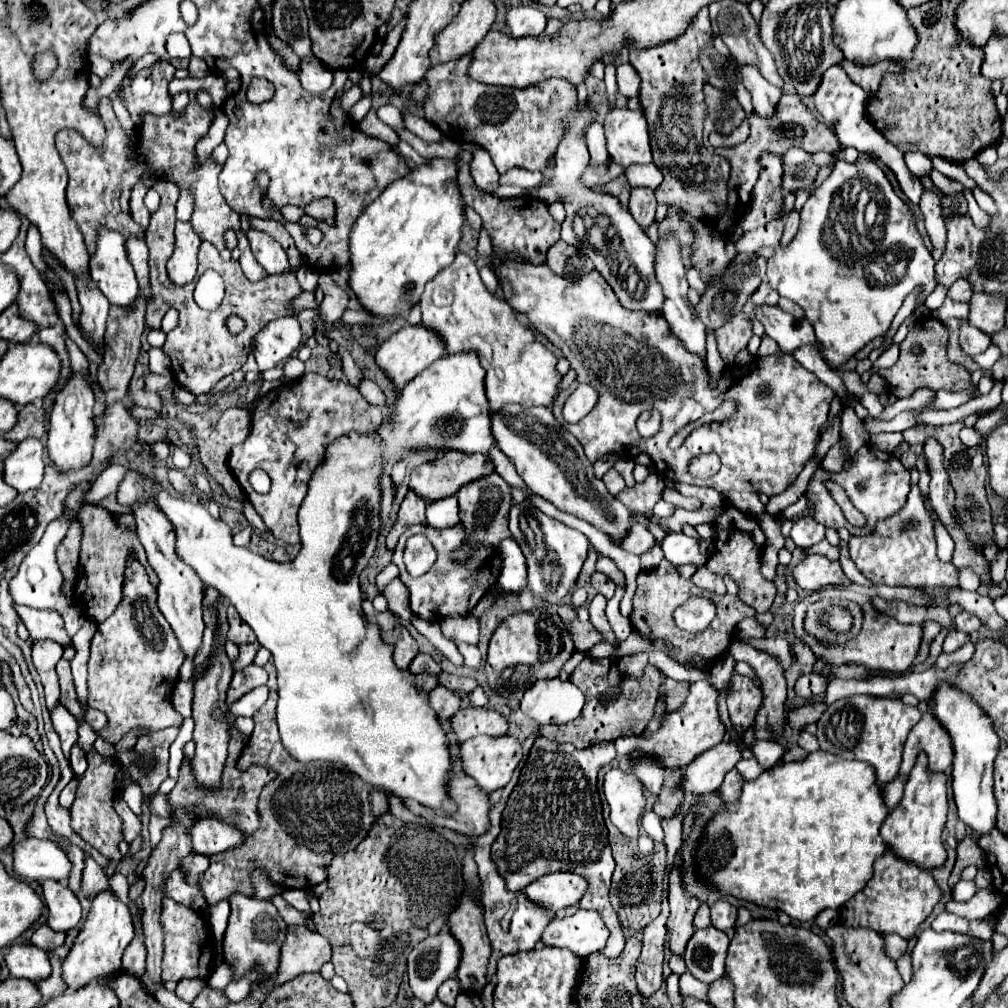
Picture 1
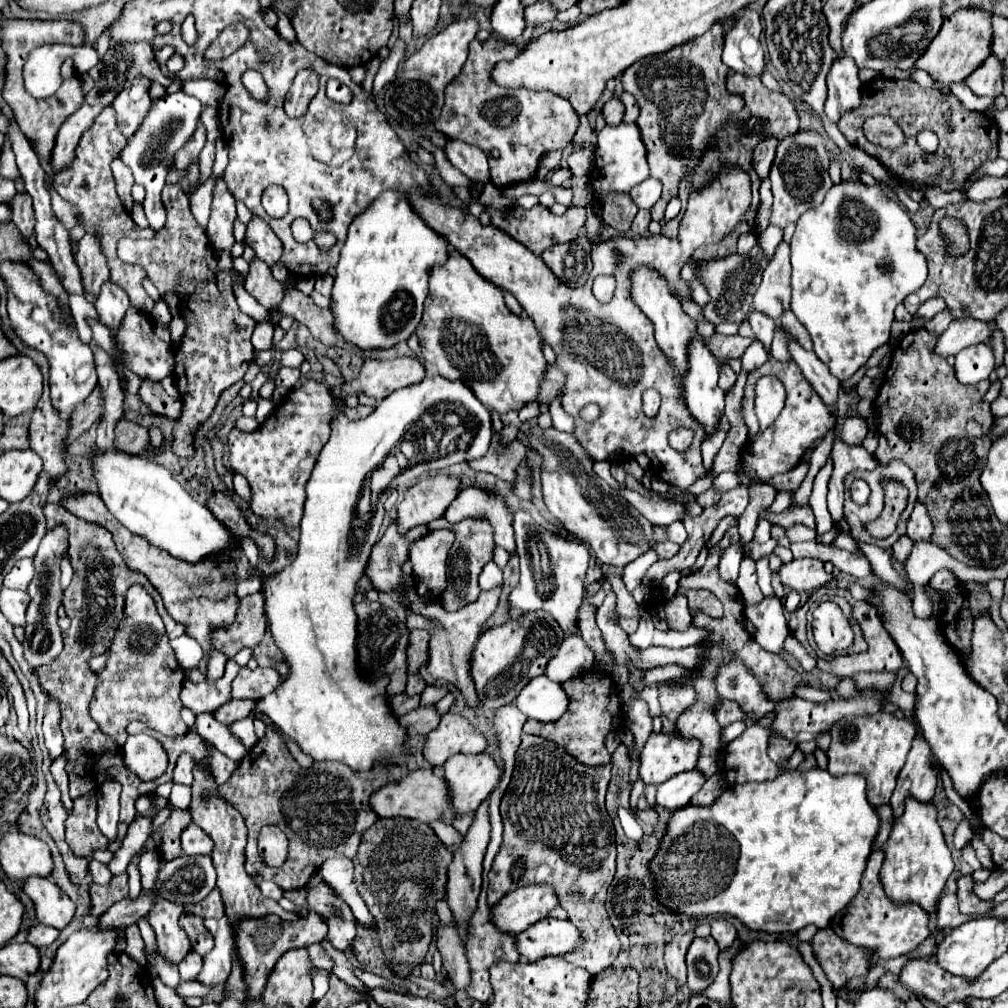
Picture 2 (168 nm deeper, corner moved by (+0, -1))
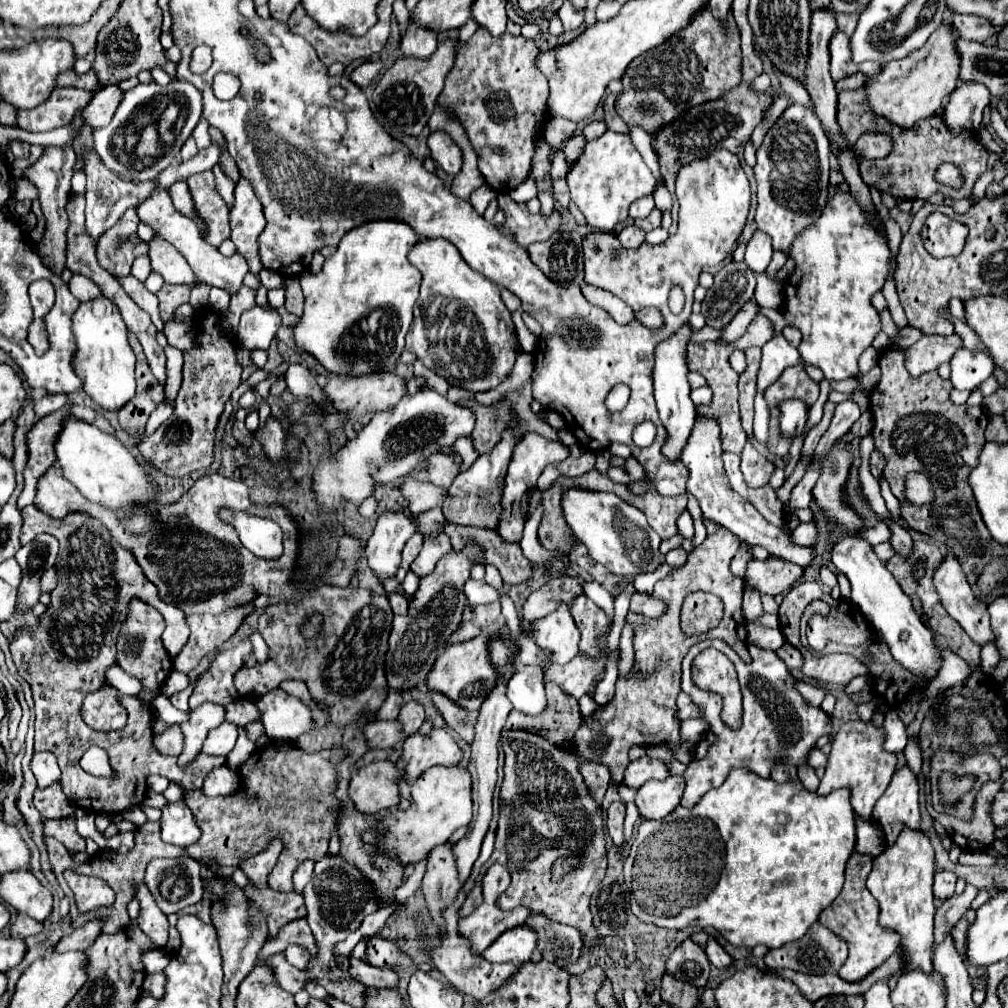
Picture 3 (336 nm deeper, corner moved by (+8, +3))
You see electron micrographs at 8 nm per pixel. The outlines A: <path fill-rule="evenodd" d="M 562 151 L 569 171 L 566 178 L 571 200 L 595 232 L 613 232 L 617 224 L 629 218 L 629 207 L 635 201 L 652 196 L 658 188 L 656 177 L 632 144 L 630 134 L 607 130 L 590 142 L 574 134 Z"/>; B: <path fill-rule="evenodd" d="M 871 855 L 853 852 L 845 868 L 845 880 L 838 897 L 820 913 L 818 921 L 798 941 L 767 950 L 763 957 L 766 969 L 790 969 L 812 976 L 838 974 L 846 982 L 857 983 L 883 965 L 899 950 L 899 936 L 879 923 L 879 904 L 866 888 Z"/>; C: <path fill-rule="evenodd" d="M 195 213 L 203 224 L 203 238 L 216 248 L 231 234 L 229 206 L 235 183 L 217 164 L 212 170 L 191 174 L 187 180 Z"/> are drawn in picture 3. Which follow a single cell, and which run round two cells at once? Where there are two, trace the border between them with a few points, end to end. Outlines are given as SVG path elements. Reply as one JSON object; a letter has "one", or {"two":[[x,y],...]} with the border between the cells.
{"A":{"two":[[586,141],[577,161],[569,171]]},"B":{"two":[[818,922],[831,929],[846,944],[846,958],[837,970],[837,973]]},"C":{"two":[[212,170],[216,180],[216,189],[229,205]]}}

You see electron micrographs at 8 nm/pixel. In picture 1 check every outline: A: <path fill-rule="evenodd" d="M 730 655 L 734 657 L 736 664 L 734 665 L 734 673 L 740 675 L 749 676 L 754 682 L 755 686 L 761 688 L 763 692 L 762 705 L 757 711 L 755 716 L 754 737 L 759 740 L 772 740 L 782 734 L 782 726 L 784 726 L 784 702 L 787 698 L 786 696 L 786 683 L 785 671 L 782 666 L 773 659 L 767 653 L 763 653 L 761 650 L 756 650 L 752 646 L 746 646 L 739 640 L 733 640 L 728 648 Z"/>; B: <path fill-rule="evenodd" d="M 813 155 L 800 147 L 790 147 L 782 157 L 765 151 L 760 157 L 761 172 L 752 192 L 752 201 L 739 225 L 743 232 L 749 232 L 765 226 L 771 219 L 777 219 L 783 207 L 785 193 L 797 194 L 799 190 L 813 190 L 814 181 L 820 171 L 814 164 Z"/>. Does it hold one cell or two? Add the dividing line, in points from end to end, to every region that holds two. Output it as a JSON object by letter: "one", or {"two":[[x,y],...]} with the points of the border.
{"A":{"two":[[737,660],[745,661],[752,668],[760,679],[761,687]]},"B":{"two":[[781,157],[781,190],[784,193]]}}

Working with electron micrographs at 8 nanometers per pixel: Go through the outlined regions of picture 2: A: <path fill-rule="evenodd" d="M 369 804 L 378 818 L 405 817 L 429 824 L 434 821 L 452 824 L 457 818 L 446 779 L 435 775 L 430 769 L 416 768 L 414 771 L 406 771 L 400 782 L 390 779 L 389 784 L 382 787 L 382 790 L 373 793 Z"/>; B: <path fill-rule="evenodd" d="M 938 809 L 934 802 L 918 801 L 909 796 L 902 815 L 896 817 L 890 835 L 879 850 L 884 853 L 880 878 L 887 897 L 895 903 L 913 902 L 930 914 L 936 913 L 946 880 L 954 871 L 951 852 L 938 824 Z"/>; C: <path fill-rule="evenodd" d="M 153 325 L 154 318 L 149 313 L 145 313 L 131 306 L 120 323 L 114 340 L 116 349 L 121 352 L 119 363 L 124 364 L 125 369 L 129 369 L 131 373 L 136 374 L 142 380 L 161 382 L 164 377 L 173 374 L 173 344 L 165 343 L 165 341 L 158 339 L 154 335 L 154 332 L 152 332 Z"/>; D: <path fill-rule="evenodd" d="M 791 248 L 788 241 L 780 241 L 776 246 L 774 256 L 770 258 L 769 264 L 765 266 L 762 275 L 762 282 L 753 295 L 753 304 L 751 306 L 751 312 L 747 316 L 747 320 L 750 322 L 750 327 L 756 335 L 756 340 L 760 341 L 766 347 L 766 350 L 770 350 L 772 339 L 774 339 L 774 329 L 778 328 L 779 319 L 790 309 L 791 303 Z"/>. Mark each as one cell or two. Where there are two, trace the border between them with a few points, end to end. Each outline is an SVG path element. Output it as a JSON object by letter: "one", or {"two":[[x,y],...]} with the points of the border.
{"A":"one","B":"one","C":"one","D":{"two":[[751,310],[756,309],[765,312],[777,322]]}}

